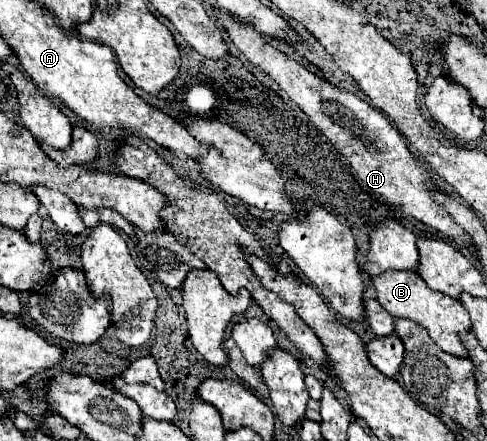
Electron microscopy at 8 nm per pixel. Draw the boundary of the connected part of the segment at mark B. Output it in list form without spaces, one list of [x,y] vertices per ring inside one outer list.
[[[385,271],[373,277],[371,283],[377,293],[375,299],[381,303],[385,311],[389,311],[395,317],[405,317],[405,319],[413,319],[415,323],[421,323],[421,327],[429,331],[431,339],[445,353],[467,357],[467,349],[459,341],[459,331],[471,331],[471,319],[457,299],[431,291],[415,271]]]

